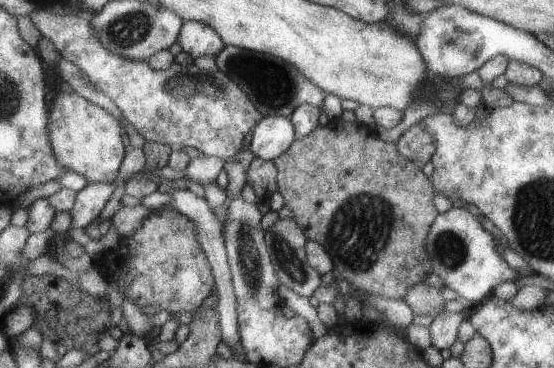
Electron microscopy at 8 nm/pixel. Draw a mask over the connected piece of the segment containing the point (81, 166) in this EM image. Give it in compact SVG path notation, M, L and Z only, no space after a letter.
M56 89L50 95L48 112L48 138L56 160L76 174L81 174L89 183L111 183L116 180L118 170L125 157L124 138L122 138L121 121L114 118L108 110L86 100L76 91L67 92Z

